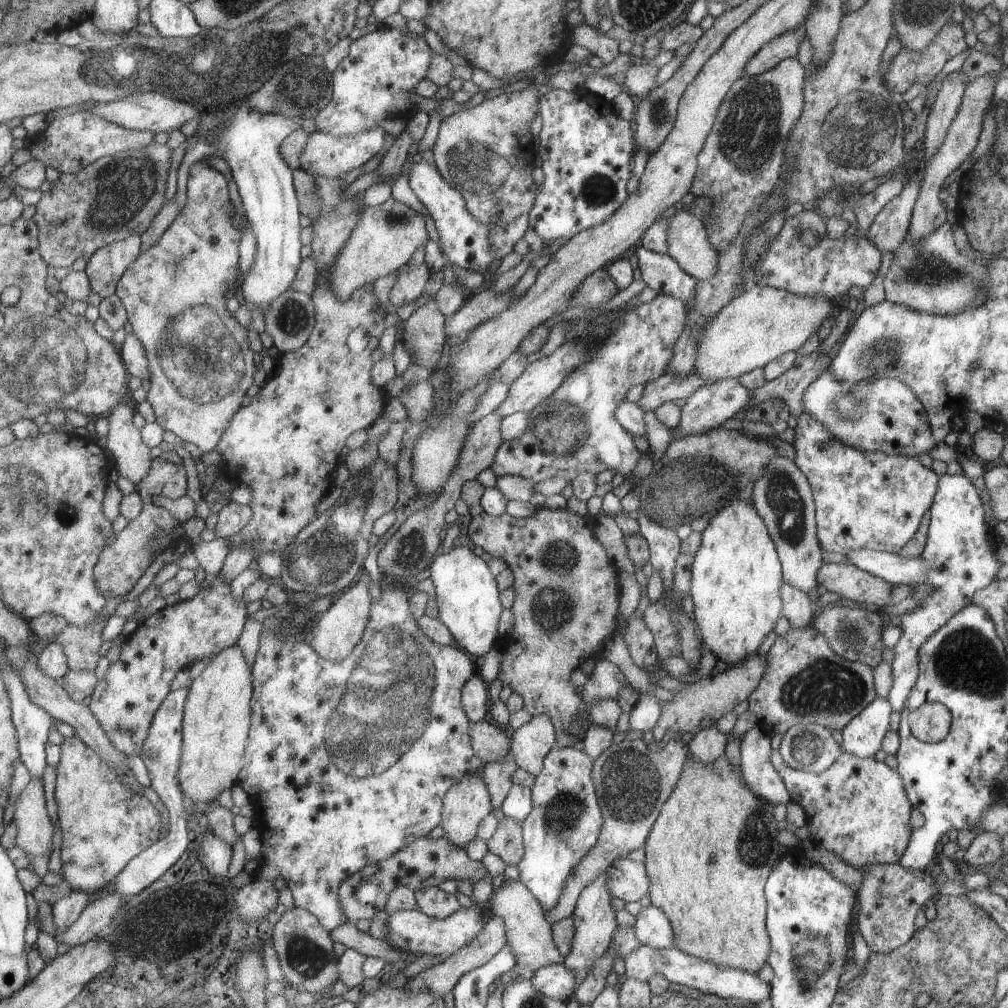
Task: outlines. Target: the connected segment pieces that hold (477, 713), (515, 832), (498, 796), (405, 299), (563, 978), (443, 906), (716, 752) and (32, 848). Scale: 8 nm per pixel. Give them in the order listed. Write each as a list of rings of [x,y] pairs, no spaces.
[[[477,672],[473,674],[462,687],[461,705],[471,723],[486,720],[490,705],[489,684]]]
[[[513,818],[500,819],[494,836],[487,840],[489,852],[499,856],[506,865],[518,864],[525,853],[523,828]]]
[[[510,751],[503,761],[485,763],[482,777],[486,786],[488,786],[488,790],[490,790],[492,809],[498,810],[498,808],[501,808],[513,785],[510,778],[517,769],[518,766]]]
[[[425,262],[416,266],[407,263],[396,272],[390,295],[391,303],[395,307],[410,305],[424,295],[424,288],[430,280],[430,270]]]
[[[548,965],[534,973],[531,983],[546,998],[567,1003],[576,988],[576,974],[563,965]]]
[[[428,887],[415,891],[415,899],[417,900],[417,908],[437,919],[450,917],[462,908],[458,902],[456,895],[446,893],[439,887]]]
[[[716,725],[696,733],[687,744],[689,758],[699,763],[712,763],[725,754],[727,734],[720,733]]]
[[[32,779],[25,789],[19,795],[15,808],[13,810],[14,818],[12,822],[17,826],[17,846],[20,847],[26,854],[30,855],[30,860],[27,866],[28,870],[32,870],[42,879],[48,872],[48,859],[53,851],[53,836],[54,829],[48,811],[46,811],[46,801],[44,799],[44,787],[42,779],[37,781]]]

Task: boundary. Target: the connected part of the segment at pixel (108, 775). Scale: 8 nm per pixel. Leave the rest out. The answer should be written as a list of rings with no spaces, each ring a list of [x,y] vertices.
[[[66,737],[60,746],[62,754],[55,768],[57,770],[55,799],[59,806],[57,814],[62,837],[60,874],[72,891],[90,895],[98,893],[118,877],[132,858],[152,844],[156,844],[156,840],[160,838],[162,820],[152,802],[142,793],[130,790],[119,779],[118,773],[103,761],[95,750],[84,744],[80,737]]]

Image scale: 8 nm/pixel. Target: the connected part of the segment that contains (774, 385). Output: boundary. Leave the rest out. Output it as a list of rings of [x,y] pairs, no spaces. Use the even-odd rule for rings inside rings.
[[[818,348],[810,355],[798,351],[793,365],[785,373],[773,381],[766,380],[761,387],[751,391],[748,409],[763,402],[766,394],[773,400],[782,398],[790,409],[792,422],[795,422],[799,414],[805,411],[803,396],[806,389],[824,372],[833,356],[833,352],[824,355]]]

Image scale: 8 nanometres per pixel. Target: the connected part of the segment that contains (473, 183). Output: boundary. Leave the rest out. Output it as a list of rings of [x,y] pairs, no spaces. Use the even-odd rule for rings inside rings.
[[[531,82],[520,92],[514,91],[513,93],[501,94],[498,97],[486,100],[486,102],[482,101],[481,104],[478,104],[474,108],[446,117],[445,119],[442,119],[442,124],[435,145],[433,146],[432,151],[435,156],[436,168],[438,168],[439,173],[443,175],[443,177],[451,183],[456,190],[462,193],[463,198],[466,201],[467,209],[471,211],[481,223],[488,226],[491,231],[491,246],[494,247],[497,258],[502,259],[509,252],[512,252],[516,242],[518,242],[518,240],[524,236],[526,230],[528,230],[528,220],[531,220],[531,216],[528,216],[528,212],[531,212],[532,208],[534,208],[534,196],[538,196],[538,186],[536,186],[534,180],[532,180],[532,168],[534,168],[534,166],[530,166],[530,162],[520,162],[520,160],[524,160],[522,156],[528,156],[528,146],[530,146],[530,138],[532,138],[532,136],[530,136],[530,125],[540,110],[540,97],[540,92],[538,92],[534,83]]]

